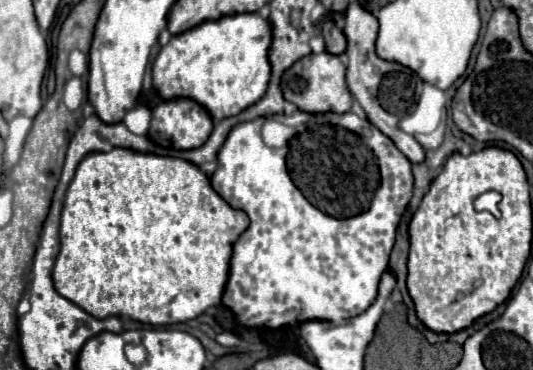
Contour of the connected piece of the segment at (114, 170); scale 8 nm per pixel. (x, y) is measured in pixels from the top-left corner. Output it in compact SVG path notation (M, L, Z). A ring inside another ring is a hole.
M115 148L111 152L95 152L89 154L81 160L77 166L75 178L69 184L63 212L61 212L61 252L57 256L55 268L53 268L53 284L55 290L89 312L95 318L109 318L109 316L127 316L143 324L153 324L153 326L167 326L167 324L177 324L177 322L187 322L203 314L209 306L219 304L227 274L229 274L229 258L233 250L233 242L239 238L239 234L249 226L247 214L233 210L227 206L227 202L211 188L209 178L191 162L181 160L181 158L169 158L169 156L153 156L153 154L139 154L133 150L125 148Z

